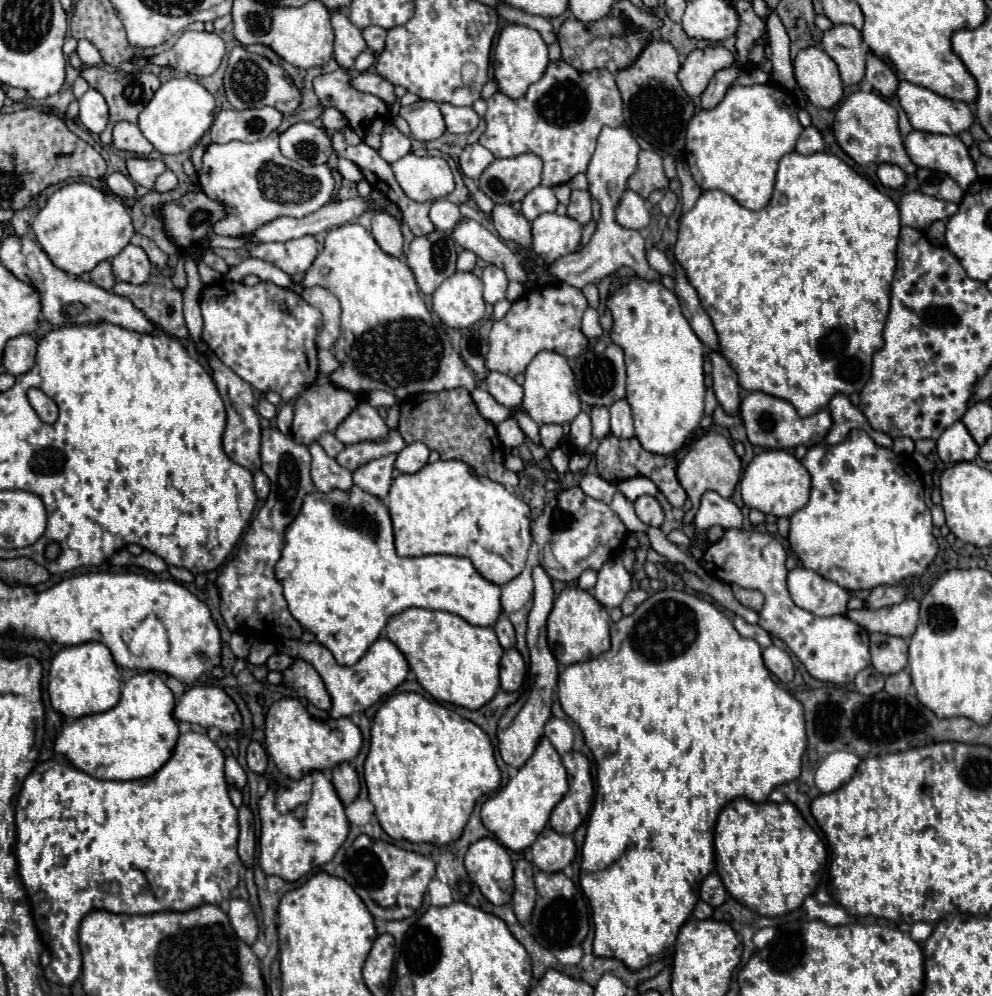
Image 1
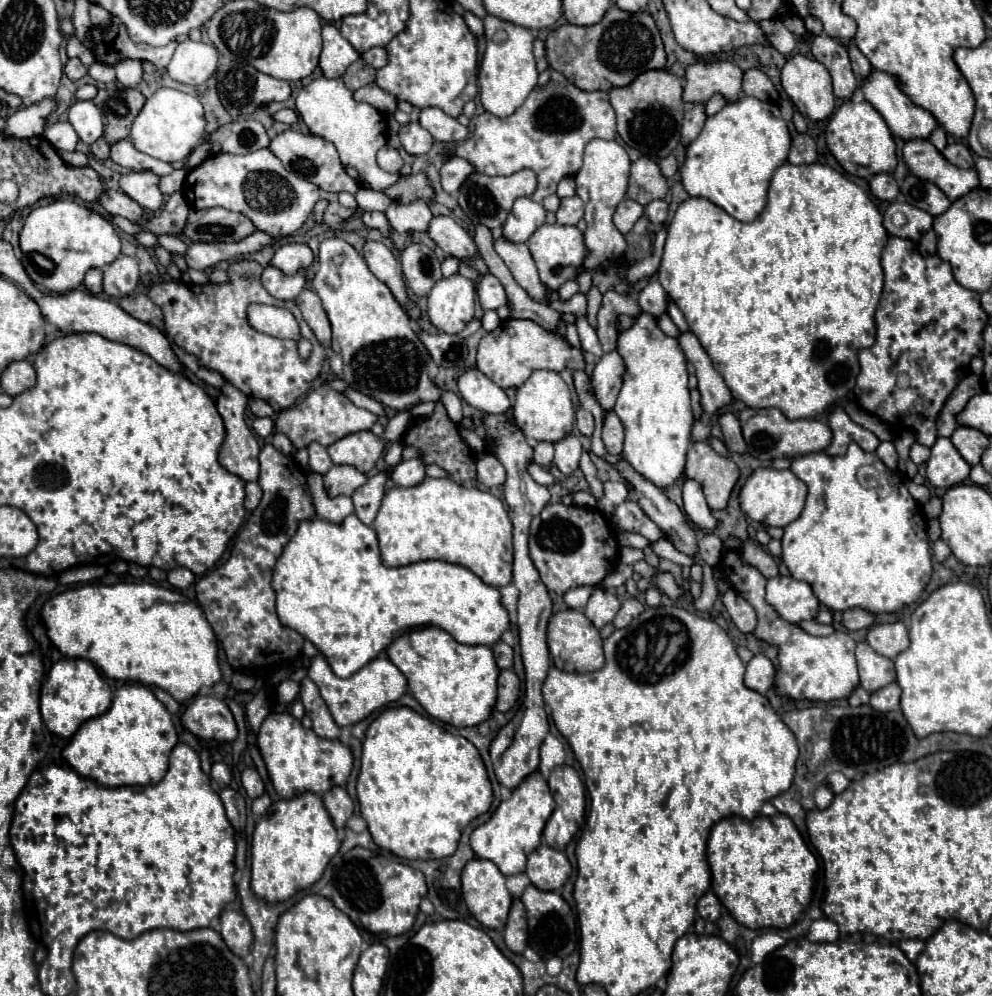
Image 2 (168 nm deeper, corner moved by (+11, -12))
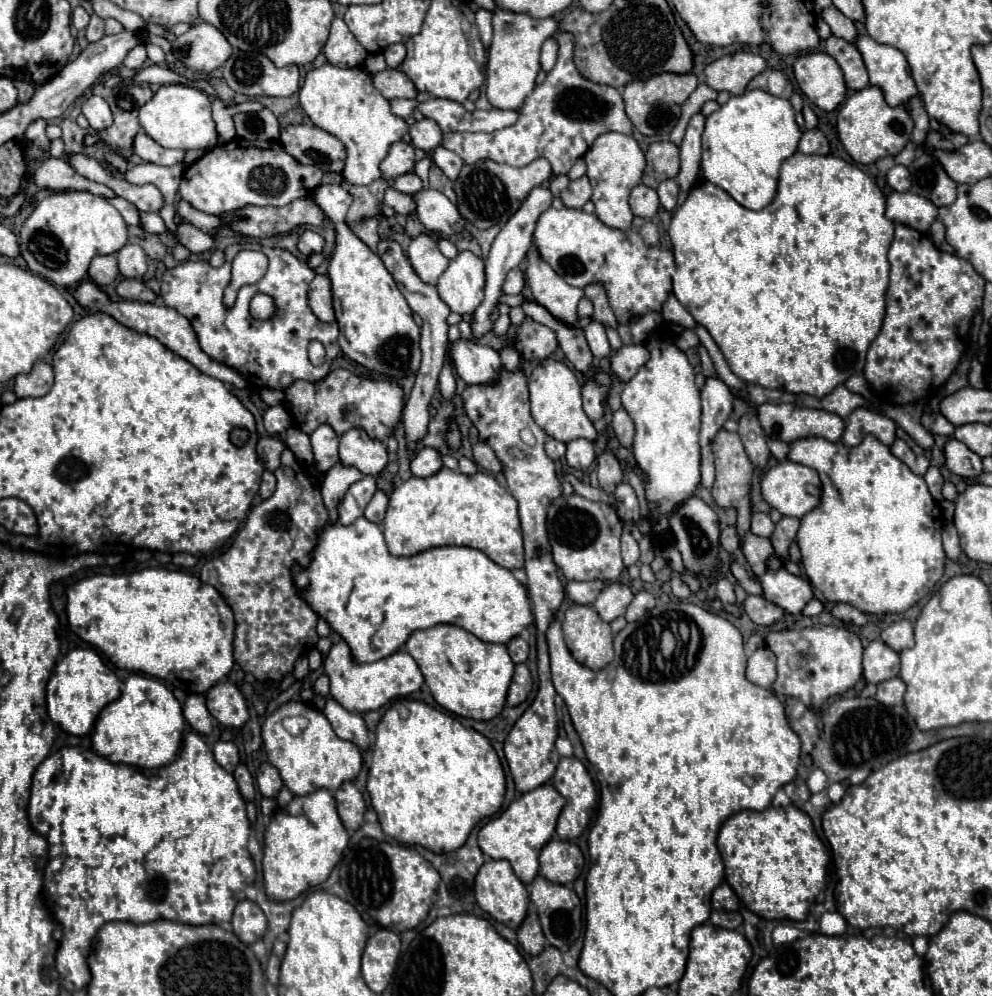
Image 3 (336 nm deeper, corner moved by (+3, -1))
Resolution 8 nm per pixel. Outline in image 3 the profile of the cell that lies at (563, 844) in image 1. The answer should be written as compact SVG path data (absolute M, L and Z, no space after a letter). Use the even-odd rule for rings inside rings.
M552 838L540 850L540 874L556 884L574 882L584 868L584 856L572 842Z

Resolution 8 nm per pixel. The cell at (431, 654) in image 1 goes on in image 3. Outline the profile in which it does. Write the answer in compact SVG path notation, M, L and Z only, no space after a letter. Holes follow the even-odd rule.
M438 624L426 630L414 630L404 644L404 650L416 660L420 672L424 674L424 682L428 684L434 700L452 714L472 720L492 720L498 716L506 702L506 692L514 674L514 662L508 656L504 644L488 644L478 640L474 634L466 632L454 624Z

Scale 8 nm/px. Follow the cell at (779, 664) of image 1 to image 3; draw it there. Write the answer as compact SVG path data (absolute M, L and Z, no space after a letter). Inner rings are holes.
M768 646L758 648L750 658L746 666L746 678L752 684L758 684L762 688L770 688L776 680L776 656Z

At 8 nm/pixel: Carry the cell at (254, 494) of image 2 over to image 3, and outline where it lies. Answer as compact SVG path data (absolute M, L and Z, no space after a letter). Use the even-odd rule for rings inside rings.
M264 470L262 482L260 482L260 496L262 496L262 498L270 498L272 492L274 492L274 488L276 488L276 478L274 478L274 474L268 472L268 470Z

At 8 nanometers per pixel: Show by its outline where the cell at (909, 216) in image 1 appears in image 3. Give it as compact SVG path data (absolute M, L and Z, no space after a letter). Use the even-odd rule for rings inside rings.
M892 192L888 196L886 216L892 222L910 226L920 232L928 232L930 224L938 216L938 206L932 206L932 202L912 192Z

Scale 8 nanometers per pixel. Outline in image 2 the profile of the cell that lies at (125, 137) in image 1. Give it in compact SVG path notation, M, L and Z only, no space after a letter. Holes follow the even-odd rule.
M124 139L124 141L118 141L116 145L112 145L110 159L122 167L132 169L132 171L154 171L160 177L170 175L174 171L172 163L154 159L154 157L138 151L130 139Z

